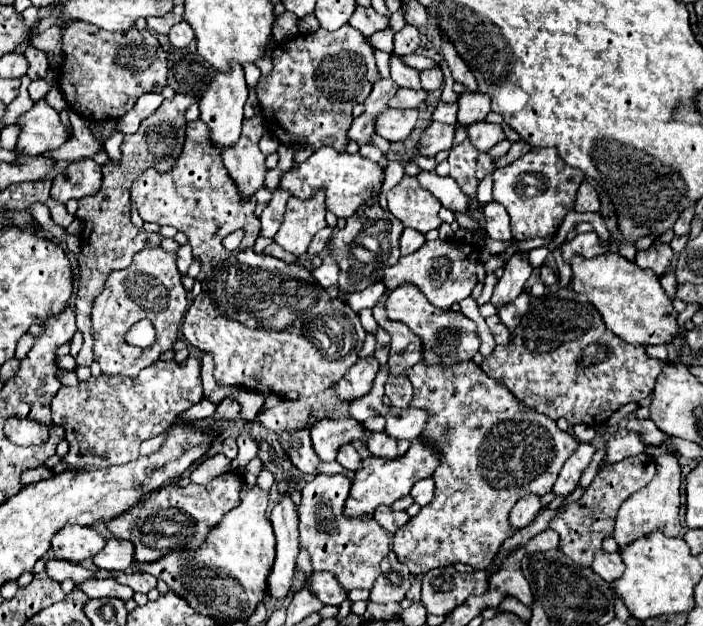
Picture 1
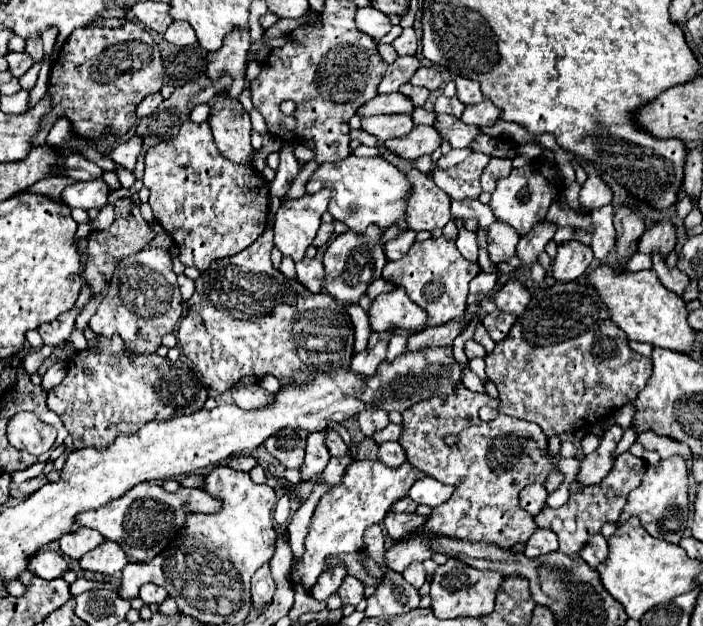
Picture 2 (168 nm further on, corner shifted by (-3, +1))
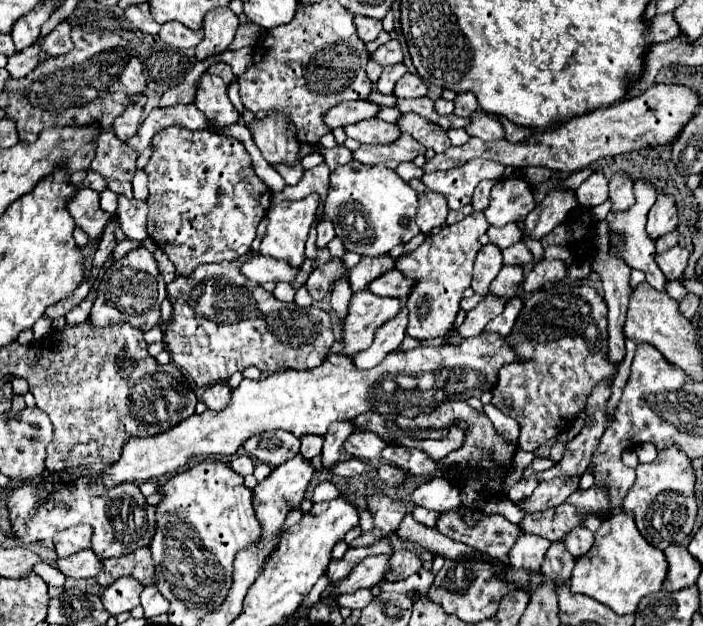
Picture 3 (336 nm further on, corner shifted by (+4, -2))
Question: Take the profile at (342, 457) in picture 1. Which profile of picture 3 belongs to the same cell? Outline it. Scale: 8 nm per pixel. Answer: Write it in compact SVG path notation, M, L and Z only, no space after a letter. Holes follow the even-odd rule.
M305 435L305 437L301 437L301 455L307 459L313 459L313 457L321 455L321 445L323 445L323 437Z

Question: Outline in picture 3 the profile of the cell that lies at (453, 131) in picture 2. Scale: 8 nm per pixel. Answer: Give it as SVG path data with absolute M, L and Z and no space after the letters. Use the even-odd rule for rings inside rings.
M405 113L399 119L399 129L403 133L409 133L413 139L417 139L427 149L433 149L435 153L445 153L451 147L451 141L447 137L449 131L443 129L441 125L435 125L419 117L417 113Z

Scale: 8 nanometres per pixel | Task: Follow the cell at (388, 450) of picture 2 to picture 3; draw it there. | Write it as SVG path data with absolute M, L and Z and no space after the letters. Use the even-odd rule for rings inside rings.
M385 463L385 465L379 467L379 477L381 477L385 483L389 483L389 485L399 485L399 483L403 483L405 473L403 473L401 469L397 469L395 465Z

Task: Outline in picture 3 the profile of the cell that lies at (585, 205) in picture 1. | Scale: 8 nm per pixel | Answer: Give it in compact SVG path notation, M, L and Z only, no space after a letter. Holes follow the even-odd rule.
M593 173L589 175L581 187L575 191L577 203L581 207L597 207L601 203L607 201L607 179L601 173Z

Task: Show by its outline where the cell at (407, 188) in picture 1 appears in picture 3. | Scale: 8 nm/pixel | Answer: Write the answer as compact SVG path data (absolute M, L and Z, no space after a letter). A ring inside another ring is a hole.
M411 179L409 185L419 193L419 207L417 207L417 225L423 233L429 233L435 227L443 227L449 207L443 195L427 189L419 179Z

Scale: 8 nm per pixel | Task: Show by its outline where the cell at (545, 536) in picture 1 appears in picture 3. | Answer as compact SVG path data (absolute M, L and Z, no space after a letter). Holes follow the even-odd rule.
M523 533L509 553L509 565L537 571L541 567L541 561L545 559L549 545L551 541L545 541L543 537L533 537Z

